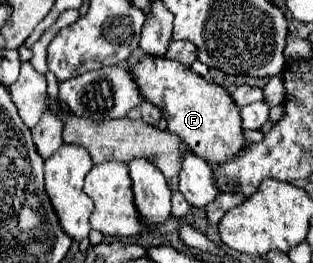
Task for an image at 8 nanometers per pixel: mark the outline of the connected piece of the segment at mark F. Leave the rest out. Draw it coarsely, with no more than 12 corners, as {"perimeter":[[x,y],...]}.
{"perimeter":[[143,56],[127,66],[169,132],[211,164],[243,146],[223,86],[183,64]]}

